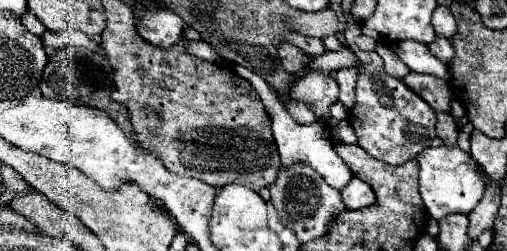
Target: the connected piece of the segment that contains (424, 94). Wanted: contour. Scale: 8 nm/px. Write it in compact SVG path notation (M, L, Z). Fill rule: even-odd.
M409 73L405 79L405 85L409 85L409 89L413 89L423 101L427 101L431 105L433 111L443 111L443 113L451 113L451 93L449 93L449 85L433 75L421 75L421 73Z

